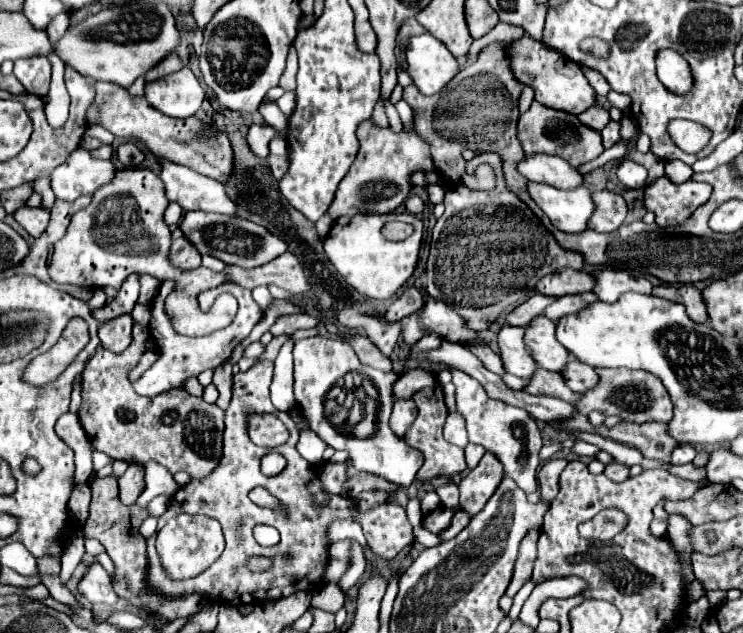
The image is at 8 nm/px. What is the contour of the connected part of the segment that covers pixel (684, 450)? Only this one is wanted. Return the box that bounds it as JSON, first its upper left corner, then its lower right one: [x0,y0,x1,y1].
[671,444,695,464]

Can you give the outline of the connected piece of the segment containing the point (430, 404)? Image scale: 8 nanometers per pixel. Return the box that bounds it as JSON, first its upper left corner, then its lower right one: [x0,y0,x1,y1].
[405,384,467,480]

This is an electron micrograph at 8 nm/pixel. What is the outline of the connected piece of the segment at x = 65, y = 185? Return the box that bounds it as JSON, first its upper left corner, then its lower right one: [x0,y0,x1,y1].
[51,146,117,200]

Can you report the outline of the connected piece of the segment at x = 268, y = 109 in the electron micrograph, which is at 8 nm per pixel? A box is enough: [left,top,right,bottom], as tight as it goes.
[259,98,287,128]

